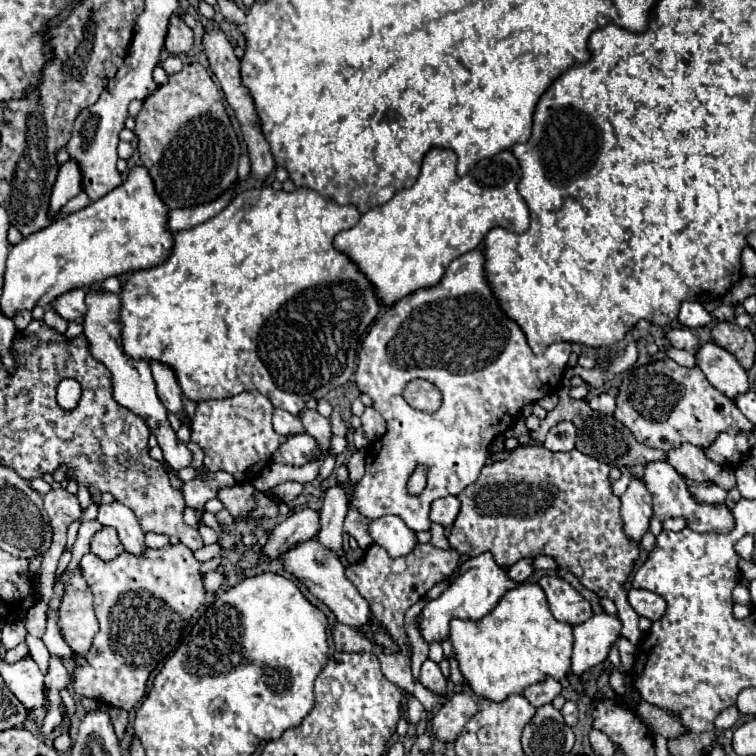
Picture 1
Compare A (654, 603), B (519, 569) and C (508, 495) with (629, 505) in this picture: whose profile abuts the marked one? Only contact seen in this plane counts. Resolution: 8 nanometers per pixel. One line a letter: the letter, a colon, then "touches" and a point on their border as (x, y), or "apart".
A: apart
B: apart
C: touches (622, 524)

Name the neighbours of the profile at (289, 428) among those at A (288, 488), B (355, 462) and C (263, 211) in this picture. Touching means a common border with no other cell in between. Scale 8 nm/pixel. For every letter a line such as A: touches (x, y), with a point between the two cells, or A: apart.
A: apart
B: apart
C: touches (287, 410)

